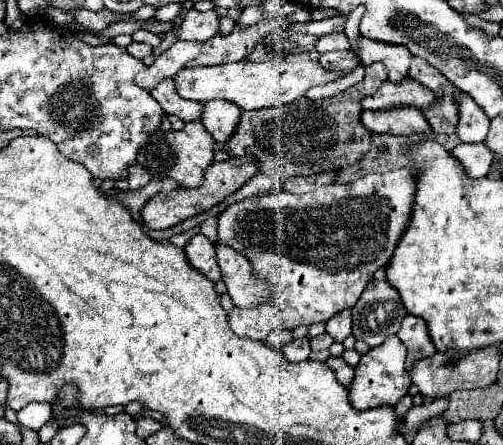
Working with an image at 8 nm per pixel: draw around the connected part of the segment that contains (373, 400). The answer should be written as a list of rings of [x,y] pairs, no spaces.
[[[398,336],[386,338],[382,346],[370,348],[368,354],[364,354],[354,368],[354,380],[348,388],[348,400],[356,410],[368,410],[378,406],[394,406],[402,396],[408,394],[408,388],[412,380],[408,378],[408,372],[404,368],[406,360],[406,346],[402,346]]]

